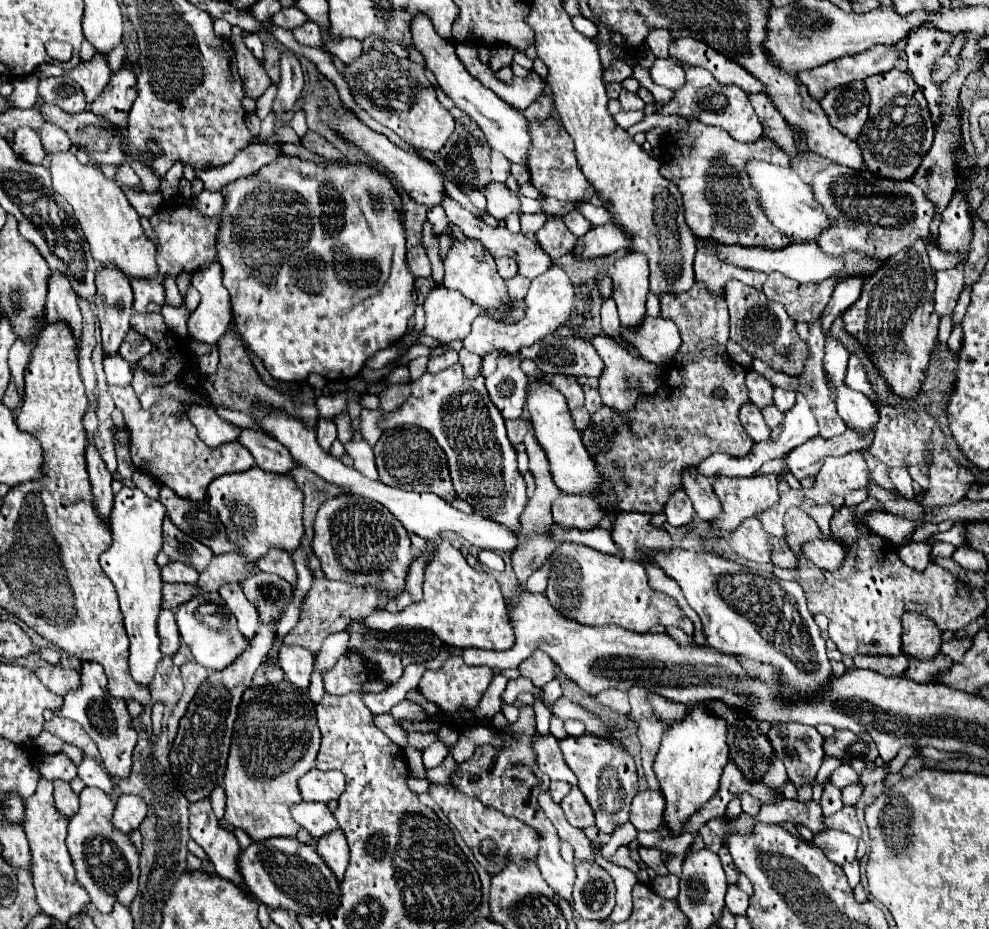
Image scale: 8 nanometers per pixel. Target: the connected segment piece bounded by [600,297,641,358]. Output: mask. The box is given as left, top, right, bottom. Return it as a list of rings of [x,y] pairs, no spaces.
[[[612,297],[603,301],[600,309],[600,317],[602,334],[608,335],[615,341],[619,342],[619,344],[634,357],[641,358],[638,351],[626,342],[626,340],[624,340],[619,334],[621,330],[621,323],[618,316],[617,306]]]

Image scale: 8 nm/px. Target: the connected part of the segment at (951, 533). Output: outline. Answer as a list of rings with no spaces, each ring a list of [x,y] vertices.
[[[955,522],[947,532],[937,532],[928,537],[929,544],[935,544],[937,540],[953,544],[953,546],[963,546],[967,542],[967,522]]]

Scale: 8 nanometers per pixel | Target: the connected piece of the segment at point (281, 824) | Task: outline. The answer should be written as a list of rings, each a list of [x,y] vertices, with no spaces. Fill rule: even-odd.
[[[281,682],[279,686],[267,684],[265,688],[247,690],[243,694],[239,716],[233,728],[233,744],[227,760],[225,770],[225,794],[227,794],[227,808],[225,820],[233,828],[245,830],[253,842],[263,842],[269,838],[295,838],[301,826],[293,820],[291,808],[301,802],[301,794],[297,788],[297,780],[315,768],[315,758],[319,750],[321,734],[317,730],[317,718],[313,714],[313,702],[297,690],[289,682]]]

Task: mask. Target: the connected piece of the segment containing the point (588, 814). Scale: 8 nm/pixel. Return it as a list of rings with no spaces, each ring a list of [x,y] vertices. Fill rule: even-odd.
[[[573,786],[571,794],[565,796],[565,800],[561,802],[561,808],[571,826],[575,826],[575,828],[593,826],[593,810],[589,810],[585,796],[577,790],[577,786]]]

